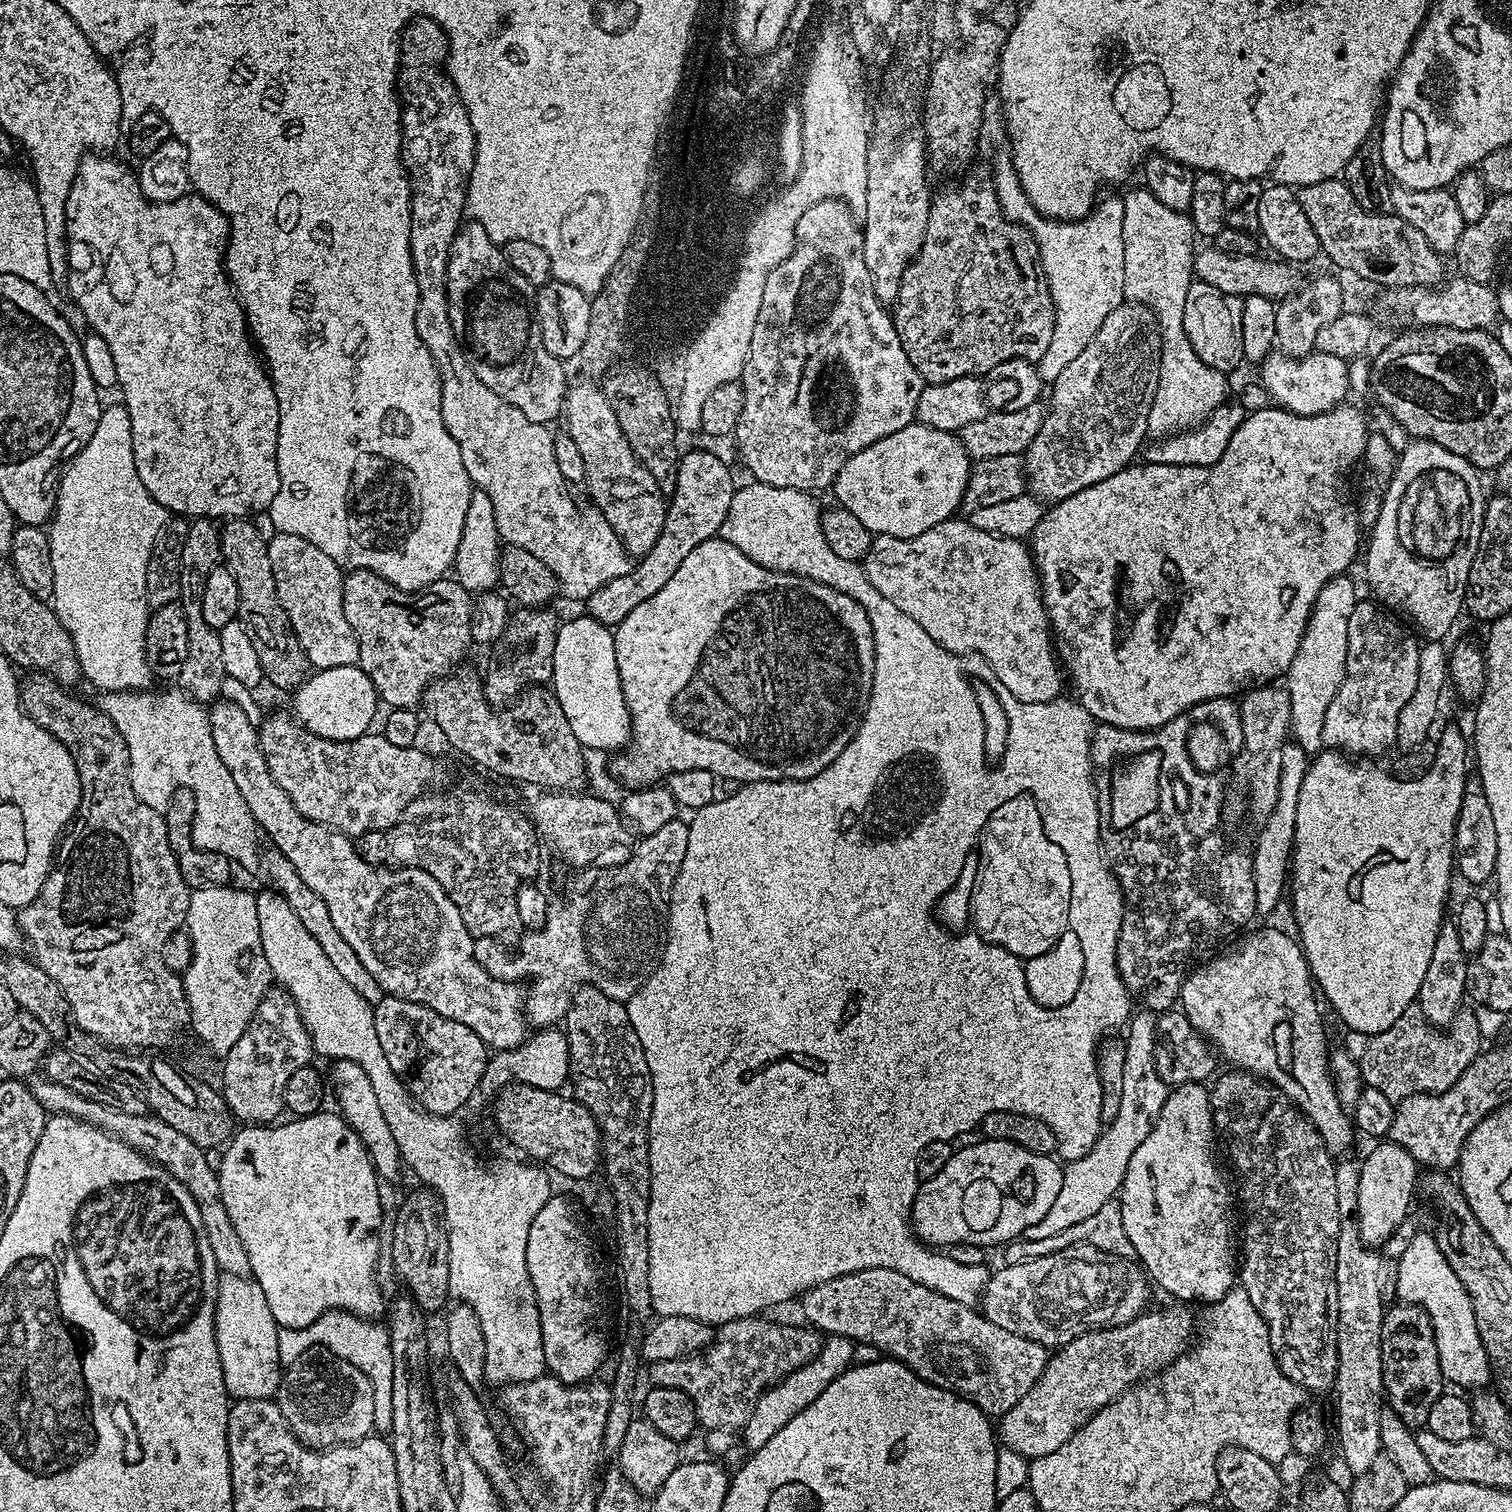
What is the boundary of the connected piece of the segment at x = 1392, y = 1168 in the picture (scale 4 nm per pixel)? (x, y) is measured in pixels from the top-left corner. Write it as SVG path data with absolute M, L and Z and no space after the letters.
M1381 1141L1366 1158L1361 1161L1359 1174L1358 1206L1355 1219L1359 1234L1369 1246L1380 1246L1405 1220L1412 1196L1415 1197L1418 1186L1420 1166L1410 1153L1396 1143Z

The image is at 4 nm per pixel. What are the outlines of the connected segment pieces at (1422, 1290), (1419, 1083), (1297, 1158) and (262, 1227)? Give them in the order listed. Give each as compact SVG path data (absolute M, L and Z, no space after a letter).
M1435 1235L1414 1237L1401 1250L1396 1265L1398 1266L1396 1296L1401 1301L1424 1308L1430 1322L1433 1323L1443 1379L1449 1385L1457 1384L1457 1386L1452 1385L1457 1389L1483 1389L1487 1385L1484 1383L1487 1380L1489 1383L1493 1379L1492 1363L1488 1360L1486 1350L1482 1346L1470 1294L1466 1294L1462 1282L1458 1282L1458 1274L1450 1270L1446 1258L1438 1250Z
M1419 1007L1406 1009L1402 1018L1376 1036L1367 1037L1364 1053L1359 1053L1360 1077L1367 1087L1382 1090L1386 1098L1399 1102L1414 1094L1445 1092L1482 1051L1478 1022L1472 1010L1461 1010L1446 1030L1437 1030L1424 1019Z
M1228 1070L1225 1076L1215 1077L1216 1085L1211 1085L1212 1120L1216 1124L1216 1131L1222 1137L1222 1144L1228 1147L1228 1156L1236 1167L1236 1176L1240 1179L1238 1188L1238 1204L1244 1207L1244 1248L1242 1244L1242 1259L1238 1264L1239 1287L1250 1294L1250 1302L1254 1302L1254 1310L1264 1320L1269 1328L1270 1346L1280 1368L1280 1373L1290 1381L1304 1388L1306 1393L1324 1392L1336 1383L1336 1367L1338 1366L1338 1350L1336 1349L1336 1323L1338 1322L1338 1282L1336 1281L1336 1255L1338 1254L1338 1234L1342 1217L1338 1214L1338 1189L1334 1187L1334 1174L1337 1161L1333 1153L1329 1152L1318 1130L1311 1124L1297 1108L1295 1102L1286 1098L1282 1090L1278 1090L1267 1080L1262 1080L1250 1072Z
M321 1110L315 1112L313 1116L292 1118L289 1119L289 1124L280 1122L275 1126L244 1126L241 1132L239 1129L227 1141L220 1164L218 1160L220 1189L222 1202L226 1202L226 1214L230 1214L230 1222L234 1222L234 1230L238 1230L238 1238L242 1238L242 1246L246 1246L246 1254L250 1257L251 1279L255 1280L258 1286L262 1286L262 1294L266 1294L266 1302L270 1305L270 1314L274 1314L280 1328L310 1326L317 1318L333 1310L352 1312L356 1316L365 1318L380 1318L386 1312L384 1296L380 1293L379 1282L376 1281L376 1263L380 1260L380 1246L382 1250L380 1223L384 1220L384 1208L380 1205L382 1184L368 1156L367 1148L359 1140L358 1134L351 1129L341 1115L332 1110L328 1111Z

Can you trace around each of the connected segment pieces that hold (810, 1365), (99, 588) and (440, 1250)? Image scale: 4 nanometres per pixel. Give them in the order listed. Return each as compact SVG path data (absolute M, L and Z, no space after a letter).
M828 1336L821 1343L820 1353L813 1360L806 1362L806 1366L791 1372L786 1379L779 1380L777 1384L767 1388L757 1398L755 1404L752 1405L750 1418L744 1423L742 1429L743 1447L748 1447L747 1451L754 1453L762 1446L766 1446L766 1442L770 1442L770 1438L774 1438L774 1434L778 1434L778 1430L782 1430L782 1426L786 1426L786 1422L794 1418L794 1414L810 1406L810 1402L814 1402L814 1398L818 1398L818 1394L822 1394L822 1390L826 1390L826 1386L830 1386L834 1378L838 1378L850 1367L853 1363L852 1355L856 1351L858 1351L857 1345L850 1338Z
M120 402L110 405L109 408L108 405L101 407L98 426L94 426L94 434L90 434L90 442L86 442L86 446L82 446L82 450L78 450L78 454L72 457L61 471L60 482L56 490L56 510L46 528L50 542L50 566L54 566L54 590L50 607L74 642L74 650L80 663L81 677L85 681L89 680L94 687L100 688L101 693L144 690L151 685L148 683L153 683L152 667L149 666L146 658L146 630L150 615L150 609L146 602L146 566L150 562L152 547L158 538L160 529L169 523L168 519L170 519L168 509L162 507L148 493L146 486L142 486L142 478L138 478L138 470L134 466L134 442L130 430L130 414Z
M413 1190L409 1191L404 1205L396 1212L391 1228L396 1231L396 1236L395 1247L390 1254L396 1257L394 1265L399 1265L395 1275L404 1279L408 1287L407 1295L425 1314L436 1312L440 1307L443 1309L450 1300L447 1290L449 1267L445 1263L444 1235L436 1223L436 1201L430 1195L417 1195Z

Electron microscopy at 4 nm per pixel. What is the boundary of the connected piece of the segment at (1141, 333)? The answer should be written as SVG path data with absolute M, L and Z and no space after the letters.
M1125 299L1098 326L1098 334L1090 338L1086 350L1051 381L1052 401L1047 401L1042 428L1023 453L1027 491L1041 502L1065 500L1070 494L1078 494L1078 490L1086 490L1094 482L1102 482L1133 463L1140 443L1142 448L1148 436L1150 406L1158 390L1161 362L1162 334L1154 310L1136 300Z

